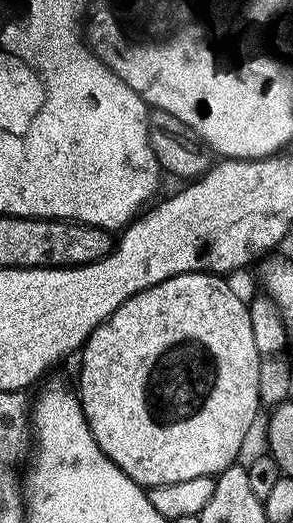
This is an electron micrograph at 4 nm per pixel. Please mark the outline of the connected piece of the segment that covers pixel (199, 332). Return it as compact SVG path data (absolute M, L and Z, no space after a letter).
M186 272L169 278L157 286L141 290L133 298L126 300L104 324L98 324L81 349L83 365L79 368L77 395L89 430L105 455L126 476L133 478L133 482L143 485L144 489L165 486L169 482L186 482L189 478L218 476L240 459L239 451L242 450L243 443L246 442L247 435L255 424L255 415L261 411L258 396L258 356L256 343L253 342L248 305L223 280L226 279L219 274Z

